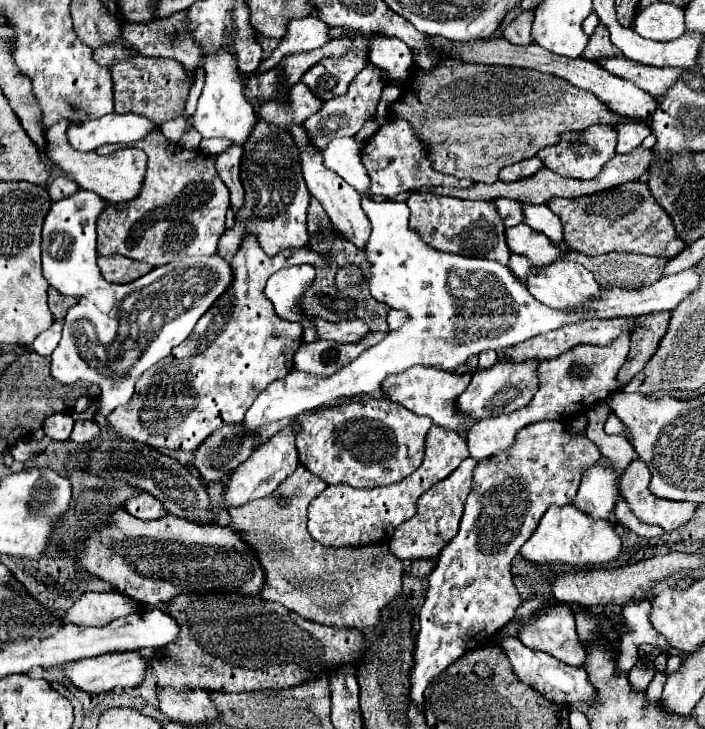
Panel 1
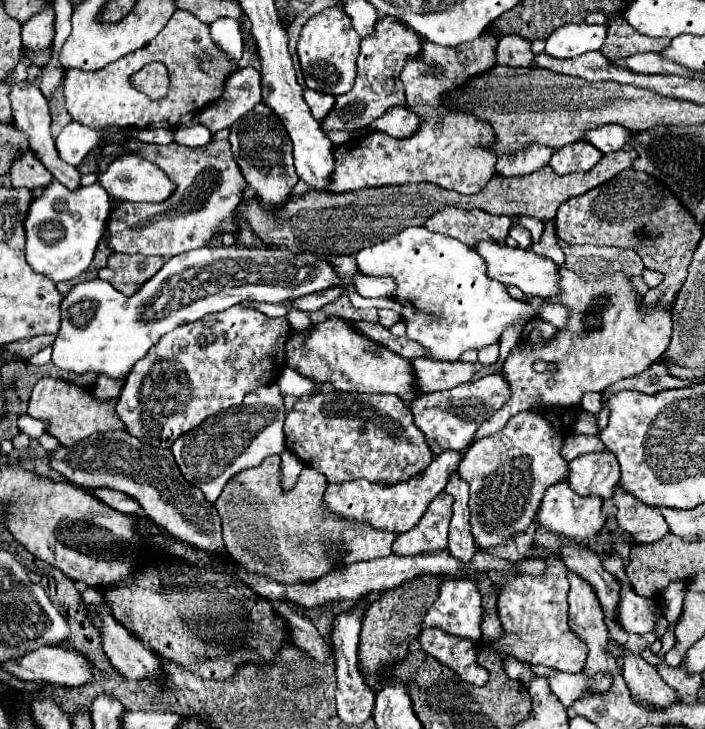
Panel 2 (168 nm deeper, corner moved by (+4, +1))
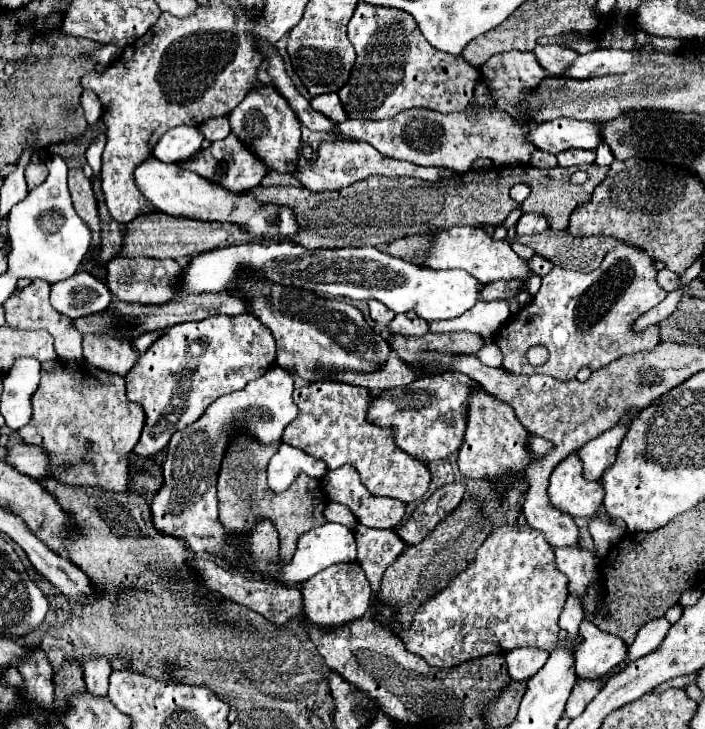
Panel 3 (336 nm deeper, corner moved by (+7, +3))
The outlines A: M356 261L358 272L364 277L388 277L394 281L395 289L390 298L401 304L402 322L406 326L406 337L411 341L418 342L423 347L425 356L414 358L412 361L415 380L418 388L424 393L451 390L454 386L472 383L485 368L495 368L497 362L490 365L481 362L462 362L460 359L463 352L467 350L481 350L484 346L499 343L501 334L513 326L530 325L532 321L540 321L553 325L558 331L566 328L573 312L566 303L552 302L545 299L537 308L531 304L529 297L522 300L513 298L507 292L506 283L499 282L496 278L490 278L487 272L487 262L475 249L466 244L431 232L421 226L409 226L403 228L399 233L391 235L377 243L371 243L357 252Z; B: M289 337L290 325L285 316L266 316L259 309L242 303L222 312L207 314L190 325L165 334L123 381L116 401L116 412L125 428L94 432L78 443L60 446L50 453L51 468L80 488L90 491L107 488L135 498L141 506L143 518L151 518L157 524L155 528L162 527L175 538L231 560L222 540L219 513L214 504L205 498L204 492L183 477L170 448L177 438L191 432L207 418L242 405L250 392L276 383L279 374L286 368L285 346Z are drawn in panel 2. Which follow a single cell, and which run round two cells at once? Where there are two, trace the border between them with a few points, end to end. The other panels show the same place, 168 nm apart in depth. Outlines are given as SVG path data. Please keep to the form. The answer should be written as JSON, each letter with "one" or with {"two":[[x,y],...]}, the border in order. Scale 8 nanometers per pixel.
{"A":{"two":[[424,356],[435,360],[458,360]]},"B":{"two":[[123,429],[150,445],[169,449]]}}

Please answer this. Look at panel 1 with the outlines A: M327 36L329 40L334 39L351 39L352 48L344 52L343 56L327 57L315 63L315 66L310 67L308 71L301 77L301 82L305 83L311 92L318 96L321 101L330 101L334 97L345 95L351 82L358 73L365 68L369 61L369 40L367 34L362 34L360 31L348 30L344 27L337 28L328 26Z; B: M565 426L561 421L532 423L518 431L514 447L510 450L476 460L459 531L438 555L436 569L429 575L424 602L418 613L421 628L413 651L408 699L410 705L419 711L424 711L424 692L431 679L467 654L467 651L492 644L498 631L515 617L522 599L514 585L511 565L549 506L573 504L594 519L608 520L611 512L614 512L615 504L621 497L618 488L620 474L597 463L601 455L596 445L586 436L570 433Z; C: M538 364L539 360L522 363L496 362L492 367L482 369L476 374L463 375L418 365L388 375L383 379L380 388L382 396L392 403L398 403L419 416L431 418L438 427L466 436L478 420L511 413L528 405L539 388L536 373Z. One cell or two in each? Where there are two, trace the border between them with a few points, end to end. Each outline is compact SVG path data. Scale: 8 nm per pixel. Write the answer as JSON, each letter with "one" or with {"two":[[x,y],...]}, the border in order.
{"A":"one","B":{"two":[[596,463],[590,464],[582,472],[580,482],[572,498],[572,503]]},"C":{"two":[[472,374],[466,389],[454,400],[454,406],[461,414],[477,420]]}}

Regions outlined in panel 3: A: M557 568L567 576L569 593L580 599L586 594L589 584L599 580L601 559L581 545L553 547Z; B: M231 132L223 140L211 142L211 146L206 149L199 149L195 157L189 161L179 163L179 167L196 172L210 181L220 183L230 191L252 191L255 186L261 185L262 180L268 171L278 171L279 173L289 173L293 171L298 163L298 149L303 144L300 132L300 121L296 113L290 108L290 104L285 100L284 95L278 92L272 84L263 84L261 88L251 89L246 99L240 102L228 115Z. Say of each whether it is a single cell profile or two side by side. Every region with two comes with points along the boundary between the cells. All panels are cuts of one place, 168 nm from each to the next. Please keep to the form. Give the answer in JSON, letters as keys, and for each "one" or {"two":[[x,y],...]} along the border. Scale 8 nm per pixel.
{"A":"one","B":{"two":[[231,130],[262,160],[269,170]]}}

